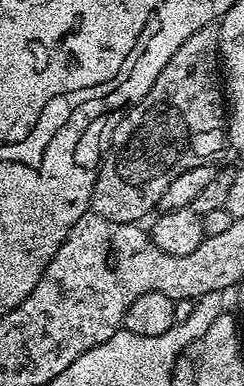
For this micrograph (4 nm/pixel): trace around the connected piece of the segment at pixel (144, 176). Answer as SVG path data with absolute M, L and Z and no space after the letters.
M218 25L197 28L197 32L193 32L193 36L189 36L189 40L185 40L185 44L173 52L173 60L161 68L161 76L153 80L153 88L149 88L142 100L130 107L117 124L111 145L107 147L107 153L99 164L90 209L105 216L105 220L142 223L142 218L151 209L154 211L158 207L165 188L169 188L177 176L203 163L210 163L214 154L225 146L228 121L225 78L221 73L219 57L219 28Z

